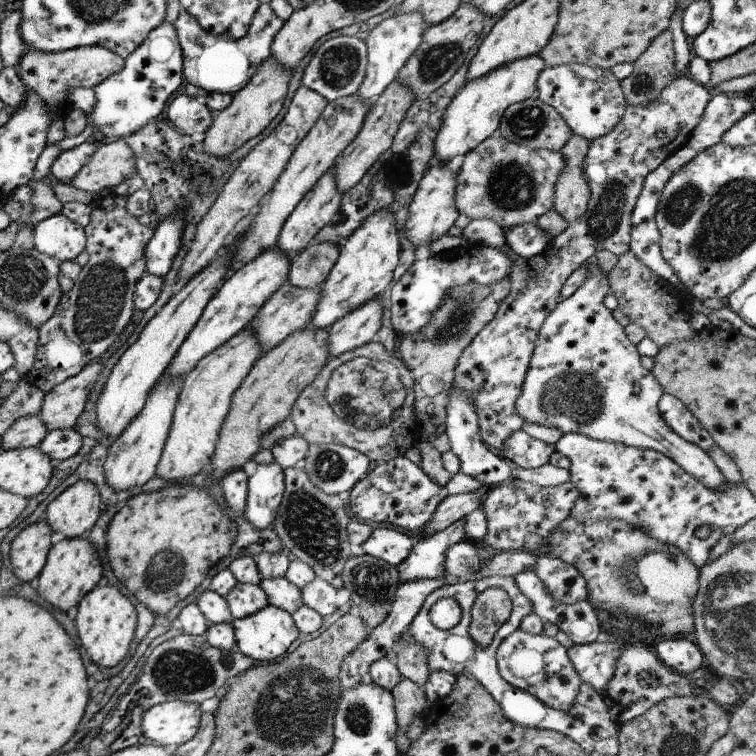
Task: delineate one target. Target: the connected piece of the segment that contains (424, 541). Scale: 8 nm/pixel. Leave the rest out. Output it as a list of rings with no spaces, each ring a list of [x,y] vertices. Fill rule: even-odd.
[[[465,518],[446,526],[443,530],[416,540],[403,562],[396,566],[398,580],[425,580],[443,576],[443,556],[447,546],[465,538]]]

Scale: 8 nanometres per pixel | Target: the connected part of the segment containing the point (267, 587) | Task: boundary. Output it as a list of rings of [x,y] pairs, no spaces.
[[[285,577],[260,579],[258,585],[265,593],[268,604],[275,608],[291,613],[302,605],[300,589],[291,584]]]

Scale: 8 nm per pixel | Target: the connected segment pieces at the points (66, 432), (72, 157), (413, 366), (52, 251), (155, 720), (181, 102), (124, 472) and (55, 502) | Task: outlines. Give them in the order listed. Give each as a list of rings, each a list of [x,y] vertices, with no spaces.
[[[71,429],[51,430],[37,445],[53,463],[61,462],[79,452],[81,436]]]
[[[86,140],[79,146],[60,151],[50,167],[50,182],[69,184],[69,180],[89,160],[89,156],[93,154],[97,147],[97,143],[93,140]]]
[[[508,278],[497,280],[495,284],[483,286],[467,282],[457,288],[449,288],[441,300],[441,306],[433,310],[425,328],[413,336],[402,336],[396,349],[396,356],[412,373],[413,412],[420,432],[420,441],[414,446],[419,450],[418,466],[429,480],[444,487],[451,475],[443,468],[440,453],[431,446],[430,437],[444,432],[445,406],[453,382],[454,368],[459,355],[473,340],[473,337],[487,324],[495,314],[499,303],[509,294]]]
[[[60,212],[33,227],[33,248],[59,263],[73,260],[85,248],[85,243],[83,228]]]
[[[185,701],[162,702],[141,715],[141,734],[151,743],[178,747],[195,736],[200,720],[198,704]]]
[[[181,93],[167,104],[165,114],[171,125],[188,135],[205,132],[211,124],[213,115],[202,99]]]
[[[164,371],[159,380],[149,390],[143,408],[133,416],[123,432],[111,443],[107,449],[105,462],[103,462],[103,476],[107,486],[117,490],[127,490],[143,486],[151,476],[154,476],[155,467],[159,462],[161,451],[173,420],[175,401],[181,388],[183,376],[173,378]]]
[[[77,480],[47,504],[44,520],[55,538],[85,537],[94,526],[102,503],[93,482]]]

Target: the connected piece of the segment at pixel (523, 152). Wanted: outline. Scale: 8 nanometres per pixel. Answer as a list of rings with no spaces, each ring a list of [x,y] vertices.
[[[500,136],[487,137],[466,152],[455,176],[455,210],[469,220],[490,218],[503,230],[509,226],[536,222],[553,204],[557,176],[565,168],[559,151],[529,150]]]

